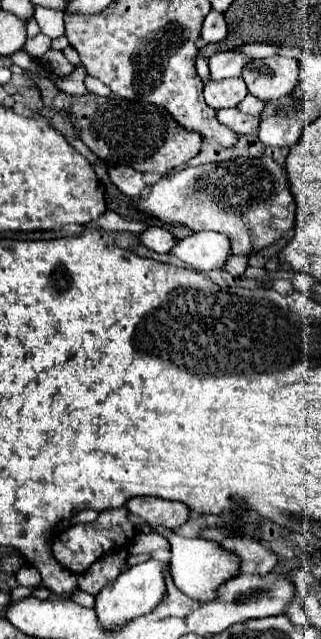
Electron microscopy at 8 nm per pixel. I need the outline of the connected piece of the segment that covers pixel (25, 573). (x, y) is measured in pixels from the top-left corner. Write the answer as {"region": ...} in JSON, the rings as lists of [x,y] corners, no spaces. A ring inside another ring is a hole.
{"region":[[[32,565],[20,567],[18,573],[16,573],[16,579],[18,579],[18,583],[24,585],[24,587],[34,587],[34,585],[40,585],[40,583],[42,583],[40,573],[38,573]]]}

